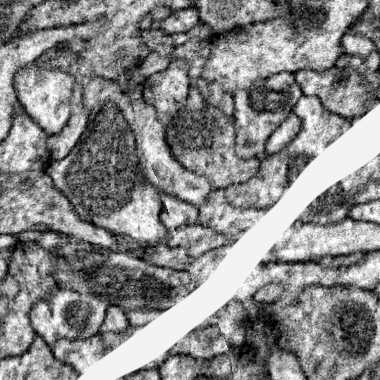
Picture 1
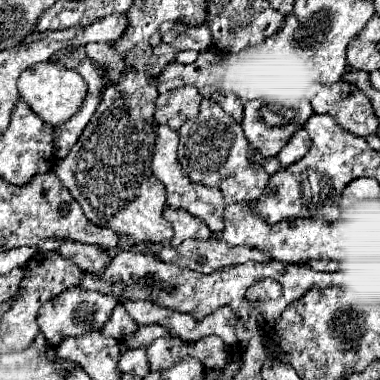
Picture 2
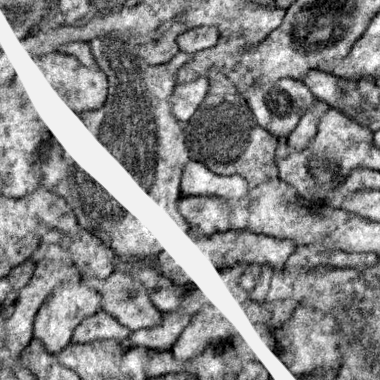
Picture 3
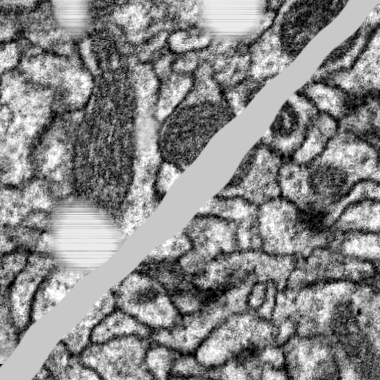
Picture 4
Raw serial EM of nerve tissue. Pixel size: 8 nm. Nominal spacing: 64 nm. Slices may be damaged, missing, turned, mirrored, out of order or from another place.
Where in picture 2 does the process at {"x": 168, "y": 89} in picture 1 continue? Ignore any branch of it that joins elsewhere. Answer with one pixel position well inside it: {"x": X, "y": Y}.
{"x": 178, "y": 107}

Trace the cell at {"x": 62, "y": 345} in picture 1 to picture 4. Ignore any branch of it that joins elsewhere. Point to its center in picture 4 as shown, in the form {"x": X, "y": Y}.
{"x": 120, "y": 362}

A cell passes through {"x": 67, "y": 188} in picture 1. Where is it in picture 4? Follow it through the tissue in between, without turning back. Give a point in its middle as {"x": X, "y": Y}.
{"x": 118, "y": 158}

